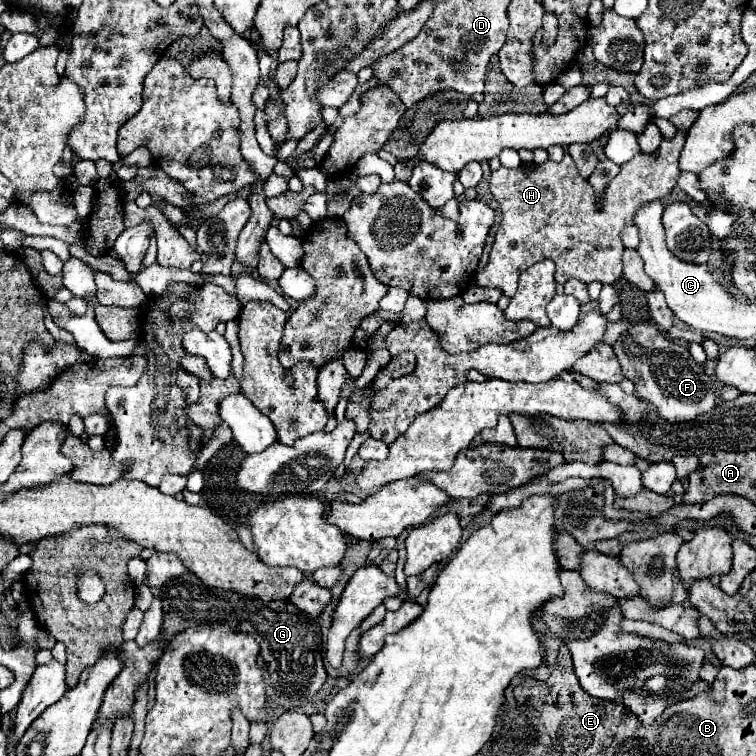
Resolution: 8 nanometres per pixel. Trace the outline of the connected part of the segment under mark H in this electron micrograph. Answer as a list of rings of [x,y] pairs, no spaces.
[[[678,131],[670,141],[664,139],[654,153],[638,153],[632,161],[624,163],[620,173],[606,187],[608,191],[600,209],[596,209],[590,183],[580,177],[570,155],[564,155],[560,163],[524,163],[516,169],[500,167],[494,171],[490,191],[500,205],[502,219],[488,265],[476,275],[476,283],[480,287],[502,289],[504,295],[512,297],[520,273],[544,259],[556,263],[556,283],[562,285],[570,279],[580,279],[584,283],[618,281],[622,275],[624,251],[620,231],[626,223],[632,223],[634,213],[642,203],[670,195],[680,173],[678,157],[684,139],[686,133]]]

